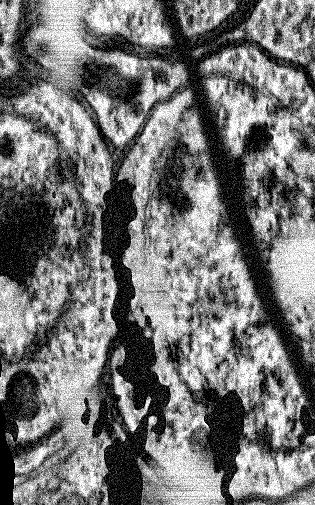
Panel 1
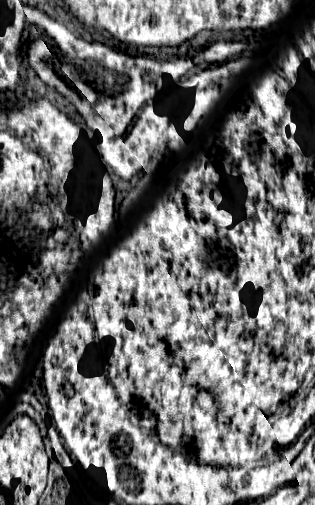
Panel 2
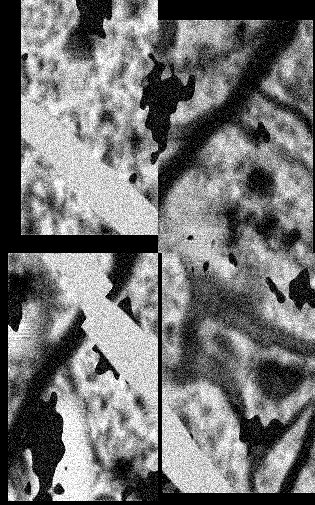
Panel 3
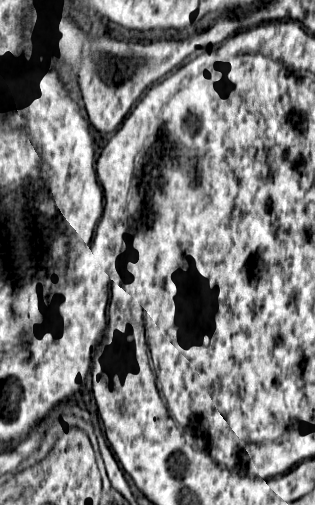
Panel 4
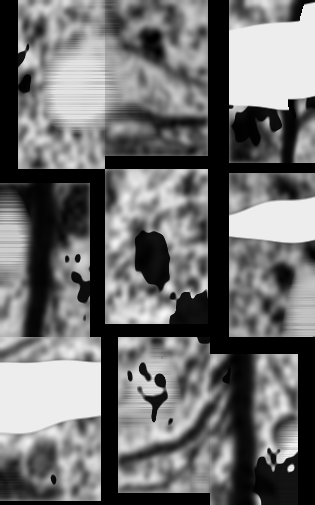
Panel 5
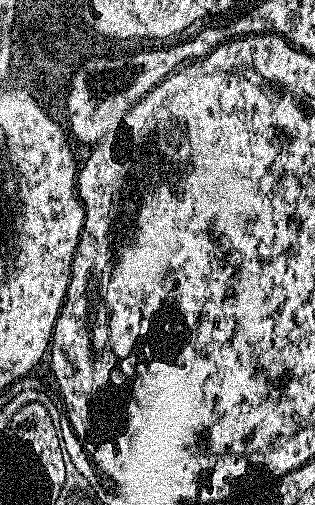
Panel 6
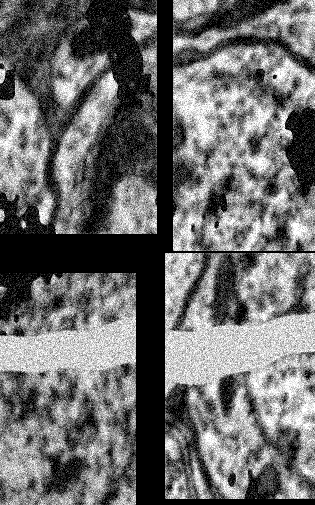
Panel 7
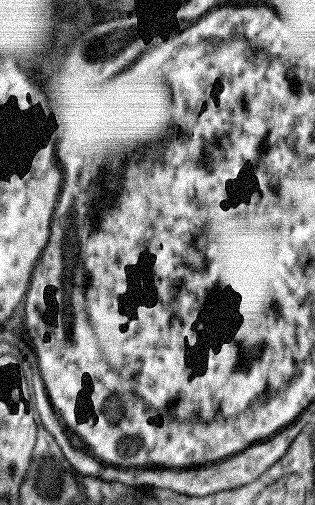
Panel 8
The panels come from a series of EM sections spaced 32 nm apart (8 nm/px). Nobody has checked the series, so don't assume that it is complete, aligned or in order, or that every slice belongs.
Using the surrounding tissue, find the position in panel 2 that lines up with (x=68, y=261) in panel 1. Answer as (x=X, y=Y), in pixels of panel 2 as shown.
(x=54, y=282)

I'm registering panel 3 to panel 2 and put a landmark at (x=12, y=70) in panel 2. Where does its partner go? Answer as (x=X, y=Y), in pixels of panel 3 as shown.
(x=172, y=345)

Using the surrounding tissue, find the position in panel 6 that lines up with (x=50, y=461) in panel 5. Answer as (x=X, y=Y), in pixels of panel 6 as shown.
(x=184, y=136)

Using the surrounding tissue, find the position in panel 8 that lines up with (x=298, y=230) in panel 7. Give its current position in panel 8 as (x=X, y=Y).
(x=291, y=187)

